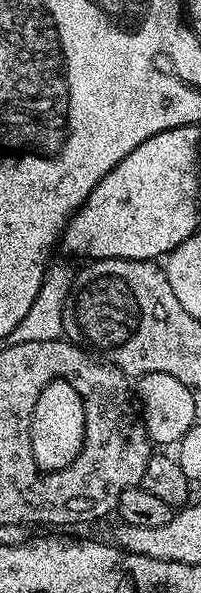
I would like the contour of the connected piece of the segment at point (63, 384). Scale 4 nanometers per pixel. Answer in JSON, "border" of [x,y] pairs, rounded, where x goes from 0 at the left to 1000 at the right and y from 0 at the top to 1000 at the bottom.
{"border":[[[264,641],[189,666],[149,712],[149,752],[174,784],[209,798],[333,788],[418,747],[418,678],[338,641]]]}

